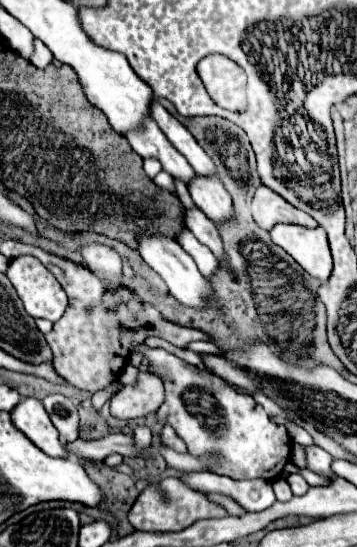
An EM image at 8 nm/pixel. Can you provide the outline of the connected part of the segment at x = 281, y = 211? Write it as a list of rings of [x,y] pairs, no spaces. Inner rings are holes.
[[[260,186],[254,194],[252,216],[254,216],[254,222],[264,230],[272,230],[272,226],[276,226],[280,222],[300,224],[300,226],[306,226],[306,228],[318,226],[316,220],[312,220],[306,212],[294,208],[282,196],[268,190],[266,186]]]

